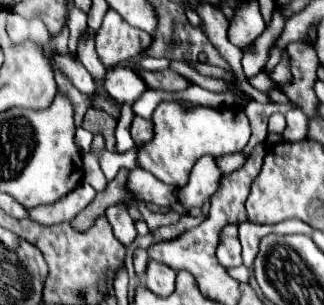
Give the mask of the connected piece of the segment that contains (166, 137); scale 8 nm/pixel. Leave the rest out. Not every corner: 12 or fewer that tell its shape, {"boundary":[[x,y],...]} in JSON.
{"boundary":[[164,101],[138,167],[184,187],[204,155],[250,139],[244,107]]}

